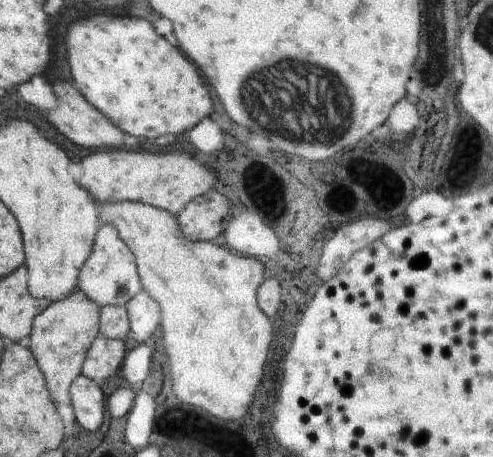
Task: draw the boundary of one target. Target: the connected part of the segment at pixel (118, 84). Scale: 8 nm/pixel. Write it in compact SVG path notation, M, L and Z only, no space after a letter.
M104 14L92 16L92 20L78 20L68 30L66 46L76 90L100 114L104 114L106 120L112 120L118 130L128 132L131 139L145 141L166 134L184 134L214 110L210 90L204 86L198 68L186 60L182 50L174 48L162 36L158 36L148 20L136 16L106 16L104 22Z

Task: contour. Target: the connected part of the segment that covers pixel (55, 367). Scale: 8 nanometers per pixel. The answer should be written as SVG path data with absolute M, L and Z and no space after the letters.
M76 288L68 294L68 298L52 302L33 320L29 349L42 371L46 388L55 404L71 404L70 384L80 376L86 352L99 335L100 309L96 302Z

